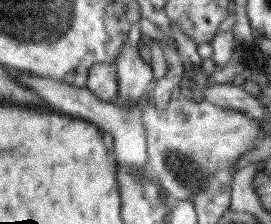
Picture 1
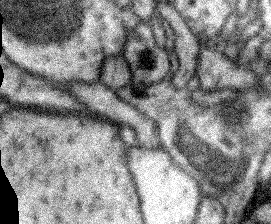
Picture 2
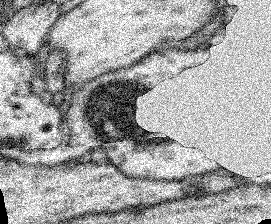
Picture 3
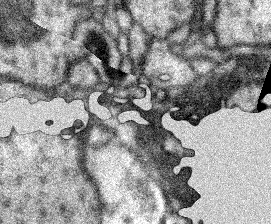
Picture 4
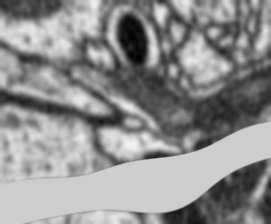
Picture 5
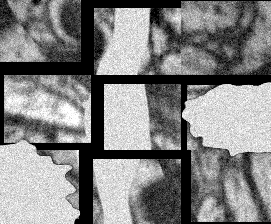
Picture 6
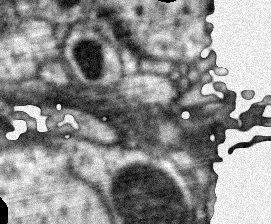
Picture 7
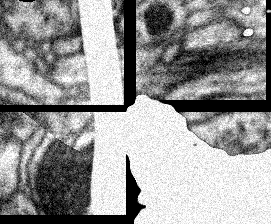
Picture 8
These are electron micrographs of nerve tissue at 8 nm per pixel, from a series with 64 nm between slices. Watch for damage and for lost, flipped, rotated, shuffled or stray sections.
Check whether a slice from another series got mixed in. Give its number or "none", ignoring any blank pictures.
3

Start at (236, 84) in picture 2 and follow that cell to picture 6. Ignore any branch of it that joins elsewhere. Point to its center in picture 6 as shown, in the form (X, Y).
(183, 60)

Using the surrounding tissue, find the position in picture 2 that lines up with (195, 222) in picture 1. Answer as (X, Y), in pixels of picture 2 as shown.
(221, 212)

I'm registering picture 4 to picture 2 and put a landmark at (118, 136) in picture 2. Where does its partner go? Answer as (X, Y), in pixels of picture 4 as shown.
(86, 143)

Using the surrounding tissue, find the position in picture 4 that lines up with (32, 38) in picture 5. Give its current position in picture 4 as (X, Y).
(11, 59)

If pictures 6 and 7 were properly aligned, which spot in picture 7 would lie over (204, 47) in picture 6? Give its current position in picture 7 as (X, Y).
(177, 75)

